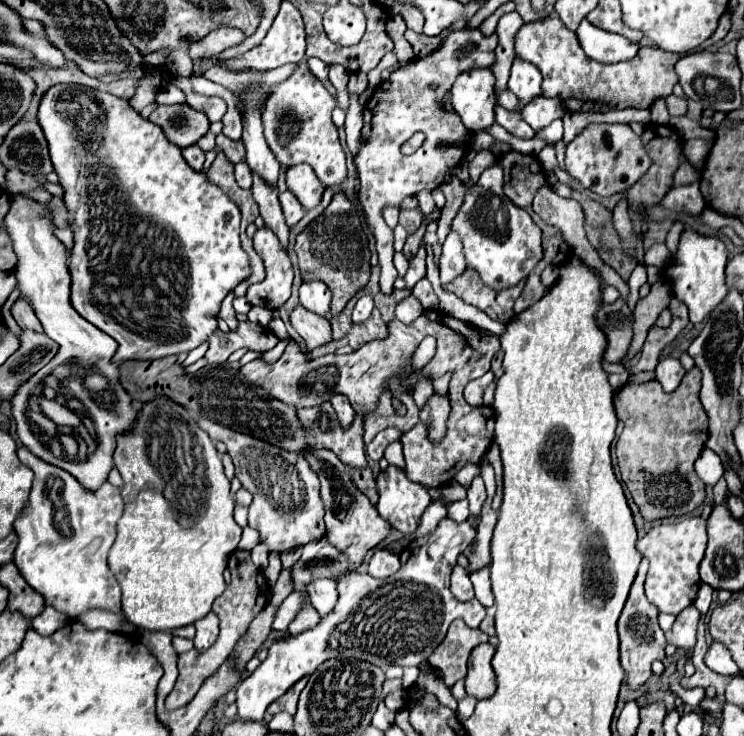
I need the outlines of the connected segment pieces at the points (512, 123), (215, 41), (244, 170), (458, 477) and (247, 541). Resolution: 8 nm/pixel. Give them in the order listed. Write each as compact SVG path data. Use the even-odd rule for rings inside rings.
M499 106L495 108L495 114L497 114L495 122L497 122L497 124L501 124L507 132L511 132L511 134L515 134L515 136L523 138L523 140L531 140L531 138L535 136L533 128L531 128L523 118L521 118L521 114L509 112L509 110L499 108Z
M217 28L211 34L207 34L203 40L193 42L189 48L189 54L193 60L197 60L201 54L221 54L225 48L241 42L245 34L235 28Z
M239 162L233 166L235 168L235 182L241 186L241 188L249 188L249 182L251 182L251 174L249 174L249 168L245 162Z
M465 466L455 474L455 482L459 482L463 488L469 488L475 474L479 474L479 466Z
M249 526L243 528L243 536L239 540L239 550L251 550L255 544L259 544L259 532L257 530L251 530Z

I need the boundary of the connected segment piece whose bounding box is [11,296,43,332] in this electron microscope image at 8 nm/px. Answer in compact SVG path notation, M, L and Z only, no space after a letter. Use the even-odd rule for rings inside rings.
M19 298L15 304L13 304L13 308L11 308L11 312L13 312L13 318L15 318L15 322L23 328L23 330L35 330L35 332L43 332L43 328L41 328L41 322L37 320L37 316L35 316L35 312L33 312L33 306L31 306L31 302L27 302L27 298Z

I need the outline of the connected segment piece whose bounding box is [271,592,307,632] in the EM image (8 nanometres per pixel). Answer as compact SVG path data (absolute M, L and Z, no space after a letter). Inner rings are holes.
M293 592L289 598L285 598L279 608L277 608L277 614L275 614L275 620L271 624L271 630L287 630L287 626L291 624L291 620L295 618L297 614L297 608L301 608L301 598L303 594L307 596L307 592Z

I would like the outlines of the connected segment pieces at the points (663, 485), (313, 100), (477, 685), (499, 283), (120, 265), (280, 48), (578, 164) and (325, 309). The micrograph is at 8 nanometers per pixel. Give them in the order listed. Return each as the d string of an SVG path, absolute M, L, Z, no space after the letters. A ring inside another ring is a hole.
M693 366L685 374L681 386L671 394L663 392L657 380L649 380L645 384L623 384L617 388L613 396L617 418L625 424L623 434L619 436L617 446L615 446L621 480L631 492L633 502L637 504L641 516L647 520L673 518L673 516L681 518L693 512L705 500L705 484L699 480L699 476L693 470L693 462L699 458L709 438L707 436L707 414L699 402L699 390L701 390L701 374L699 374L699 368ZM651 490L655 490L655 500L651 500L651 494L649 494Z
M307 60L299 62L285 82L271 88L269 98L263 106L263 118L269 118L267 122L263 122L265 138L267 144L271 144L271 152L275 154L275 158L283 166L293 166L301 162L313 166L317 178L325 186L337 186L347 178L345 152L339 144L337 128L331 122L331 112L335 106L337 102L311 74ZM267 126L271 130L267 130Z
M479 644L473 648L469 656L469 672L465 676L465 690L469 696L475 696L477 700L483 700L495 694L497 682L495 682L495 672L491 668L493 652L495 648L491 644Z
M499 164L485 168L477 186L467 190L451 230L461 236L467 262L493 290L503 290L525 280L541 260L541 230L525 210L511 204L503 194L503 168Z
M57 84L41 100L39 124L45 132L47 142L49 142L51 162L53 162L53 168L59 176L59 184L63 186L63 192L65 192L63 202L67 206L69 224L73 230L73 248L69 252L71 254L69 270L71 270L71 304L73 304L73 308L87 322L91 322L93 326L97 326L99 330L109 334L119 344L117 354L113 356L115 362L155 360L155 358L171 356L171 354L177 356L181 352L189 352L189 350L197 348L199 344L203 344L217 330L217 316L219 316L221 302L225 300L225 296L229 292L233 292L251 274L249 256L241 248L241 240L239 240L239 220L241 220L239 206L219 186L211 184L203 172L191 170L191 166L187 166L185 158L181 156L181 150L165 138L163 130L157 124L141 118L139 112L133 110L131 102L125 98L113 96L109 92L89 90L85 86ZM91 144L95 144L95 152L91 152L95 158L95 178L89 178L93 166L87 164L87 156L89 156L87 148Z
M283 2L281 4L281 10L279 14L275 16L275 22L273 26L269 28L267 36L263 38L261 46L255 46L251 52L245 52L245 54L239 54L235 58L229 58L225 60L223 64L233 70L233 72L247 72L247 70L253 70L253 72L265 72L265 70L273 70L273 68L279 68L283 64L297 64L299 60L305 58L305 30L303 30L303 18L299 14L299 10L289 4L289 2Z
M589 124L569 146L565 156L567 172L587 190L607 198L629 190L651 166L641 138L619 124Z
M303 282L299 288L299 302L309 312L315 312L319 316L329 318L329 302L331 302L331 290L323 282Z

